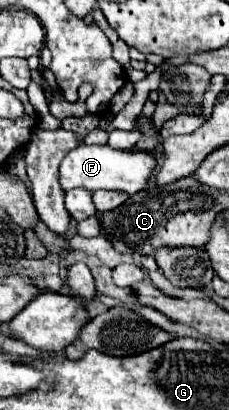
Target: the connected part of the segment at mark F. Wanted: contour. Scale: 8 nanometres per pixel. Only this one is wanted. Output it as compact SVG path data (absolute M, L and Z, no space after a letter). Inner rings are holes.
M80 144L72 152L64 156L60 162L60 188L64 192L72 188L84 190L122 190L126 194L136 194L146 186L146 180L154 172L156 158L154 154L140 152L140 150L114 150L106 146L86 146Z

